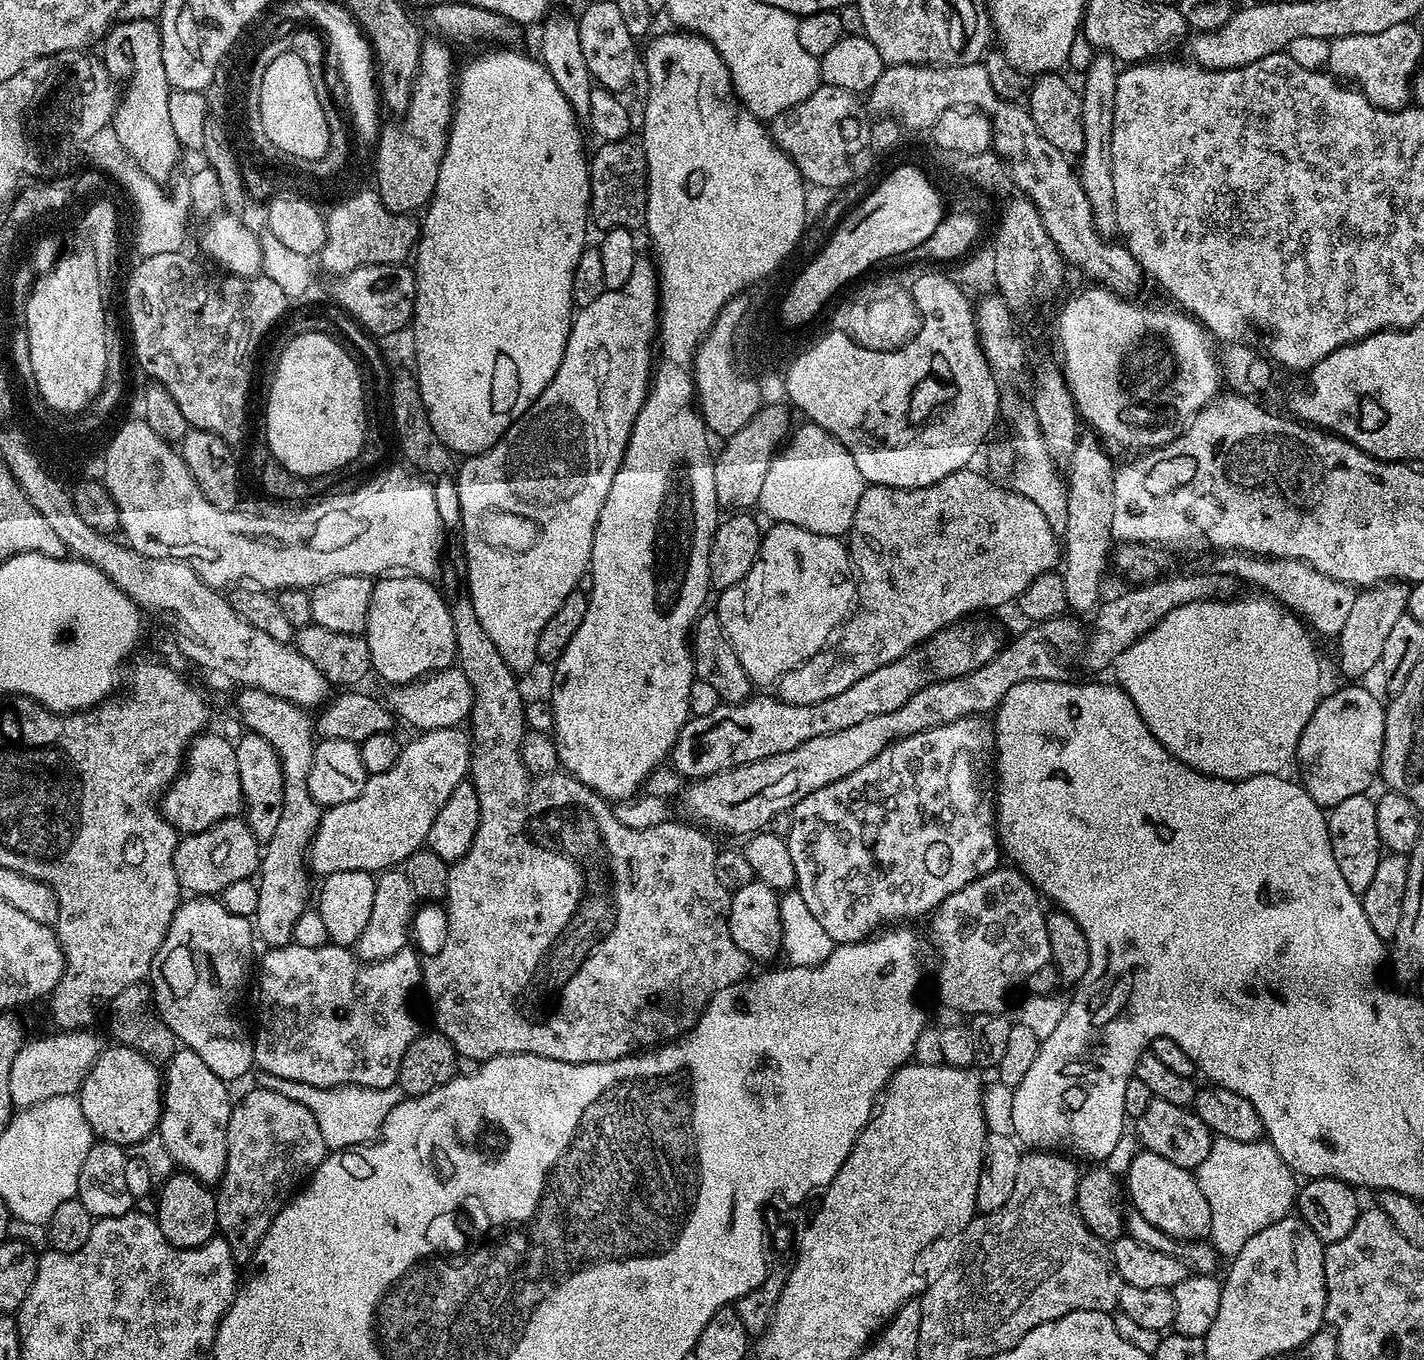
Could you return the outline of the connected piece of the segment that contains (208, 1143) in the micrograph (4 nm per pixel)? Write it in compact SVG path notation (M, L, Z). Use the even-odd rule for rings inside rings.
M183 1046L177 1047L162 1072L158 1134L166 1142L166 1150L170 1150L173 1165L209 1186L219 1185L226 1170L228 1123L234 1103L228 1088L194 1050Z

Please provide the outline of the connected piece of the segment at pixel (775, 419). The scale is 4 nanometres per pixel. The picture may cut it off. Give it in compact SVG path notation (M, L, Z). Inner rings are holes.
M772 404L769 408L768 405L761 407L756 417L746 422L738 434L723 441L724 449L717 451L714 456L714 490L717 505L721 509L752 510L759 505L762 486L766 483L766 470L770 470L772 457L789 435L787 432L787 410L780 404Z

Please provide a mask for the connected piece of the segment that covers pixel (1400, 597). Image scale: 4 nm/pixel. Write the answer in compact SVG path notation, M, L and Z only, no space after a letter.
M1385 580L1382 584L1374 584L1370 588L1361 588L1354 598L1354 606L1347 616L1346 626L1338 635L1340 642L1340 672L1344 676L1364 676L1375 669L1382 658L1382 646L1394 622L1408 610L1407 583L1398 580Z

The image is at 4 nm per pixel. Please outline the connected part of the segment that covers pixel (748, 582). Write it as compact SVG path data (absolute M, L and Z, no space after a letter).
M776 522L771 527L760 537L760 549L754 566L750 566L748 573L737 584L723 589L719 593L720 601L714 605L724 621L725 636L756 686L775 685L782 674L794 670L814 654L825 651L826 645L848 619L858 600L858 577L848 554L847 543L841 537L814 534L793 524Z

